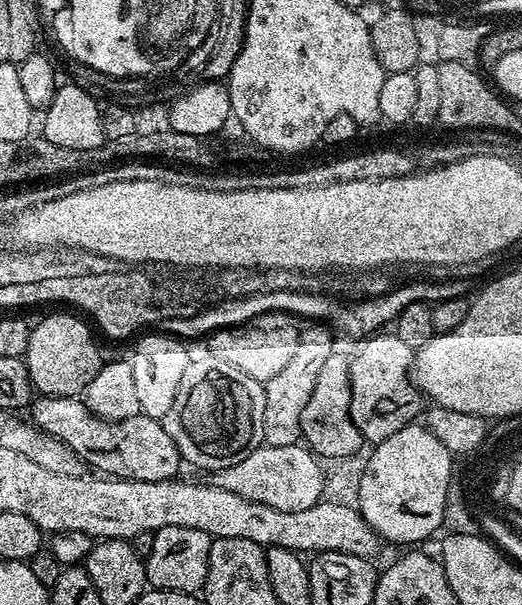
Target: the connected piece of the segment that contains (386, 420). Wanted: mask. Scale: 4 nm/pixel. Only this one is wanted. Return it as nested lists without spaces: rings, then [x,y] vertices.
[[[380,331],[357,340],[360,347],[354,362],[350,418],[363,440],[375,445],[413,424],[424,405],[425,396],[411,377],[415,350],[397,333]]]

